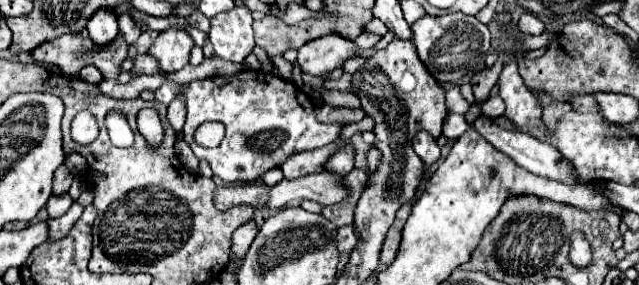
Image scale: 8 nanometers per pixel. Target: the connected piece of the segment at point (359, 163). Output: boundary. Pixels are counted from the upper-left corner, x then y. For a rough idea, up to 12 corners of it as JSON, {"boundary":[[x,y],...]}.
{"boundary":[[360,132],[351,138],[355,147],[355,168],[370,177],[366,154],[370,145],[365,144]]}

